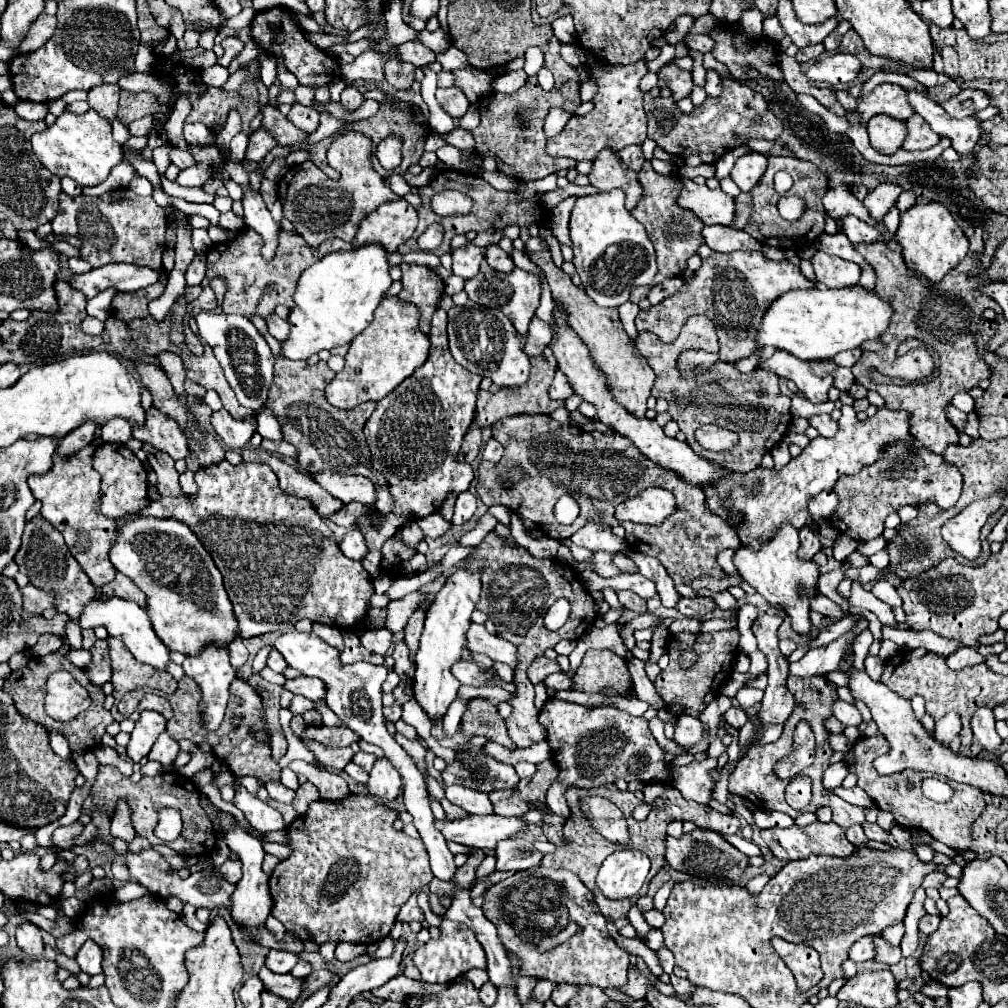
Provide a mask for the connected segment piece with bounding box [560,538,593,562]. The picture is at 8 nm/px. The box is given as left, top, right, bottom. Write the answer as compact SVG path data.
M569 538L561 540L560 543L570 549L575 561L577 562L590 560L590 557L593 555L592 551L576 546Z

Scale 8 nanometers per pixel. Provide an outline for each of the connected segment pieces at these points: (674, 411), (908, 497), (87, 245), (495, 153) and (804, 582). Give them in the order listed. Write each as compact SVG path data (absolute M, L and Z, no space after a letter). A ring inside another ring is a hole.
M706 317L688 319L680 337L672 345L662 343L650 331L640 331L636 341L642 341L642 355L658 377L656 397L668 399L668 413L680 425L680 431L686 433L686 443L694 449L694 453L706 455L706 459L714 459L714 463L722 463L722 467L726 467L728 471L752 471L760 467L762 457L786 435L792 421L790 397L782 393L776 395L776 373L756 369L744 375L734 367L734 363L718 361L708 369L708 373L700 373L694 379L680 379L678 355L684 349L704 349L716 353L716 331ZM704 423L714 423L738 433L738 443L730 449L730 453L712 453L696 443L694 431Z
M918 447L914 451L910 469L906 469L904 475L892 475L890 467L892 463L882 459L878 463L864 467L856 475L842 475L834 483L832 491L840 497L840 503L830 517L832 527L856 541L870 541L882 533L886 515L898 511L904 505L918 505L930 499L938 503L942 509L950 509L960 499L962 475L958 475L954 467L946 467L946 463L942 463L942 457L926 447Z
M116 189L104 193L100 197L70 197L66 193L60 195L60 209L52 221L52 229L56 235L74 235L82 241L80 253L82 259L92 267L102 267L108 263L138 263L146 267L154 267L162 271L162 251L164 251L164 233L166 233L166 209L158 207L152 197L140 197L130 189Z
M528 77L524 87L520 87L516 93L490 93L478 101L480 111L480 125L472 131L472 137L476 141L476 153L480 157L492 157L498 163L498 171L518 179L518 181L532 181L542 179L546 175L552 175L558 171L558 159L550 157L546 153L546 135L544 135L544 119L552 107L562 107L566 111L574 111L578 107L578 85L568 83L562 89L544 91L538 85L536 77ZM516 115L522 115L526 121L526 127L518 125Z
M784 521L776 535L772 535L760 549L752 549L740 545L734 553L734 565L744 581L748 581L770 605L780 607L792 619L792 629L800 635L810 633L810 599L818 595L816 579L818 579L818 565L814 561L800 563L798 555L798 529Z

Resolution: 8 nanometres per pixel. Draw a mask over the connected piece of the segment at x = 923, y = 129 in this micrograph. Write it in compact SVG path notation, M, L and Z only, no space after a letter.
M912 115L910 119L906 119L906 127L908 127L908 137L902 143L902 149L906 151L930 149L940 141L940 137L930 129L926 121L920 119L920 115Z

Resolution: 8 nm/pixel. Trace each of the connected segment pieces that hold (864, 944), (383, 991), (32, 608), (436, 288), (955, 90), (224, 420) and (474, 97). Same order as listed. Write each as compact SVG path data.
M862 937L858 939L850 951L848 951L848 959L852 959L854 963L860 963L860 961L868 961L870 955L874 955L874 951L870 951L870 939L872 937Z
M398 975L394 979L390 979L388 983L384 983L378 989L372 989L372 995L384 1001L402 1001L402 997L406 995L422 995L422 993L430 993L436 995L438 991L444 991L448 985L426 985L420 981L412 981L406 975Z
M26 585L20 589L22 591L22 605L24 613L42 613L48 607L54 607L54 599L50 593L44 593L32 585Z
M400 265L402 271L402 291L398 293L398 299L406 303L414 303L420 311L420 331L428 335L430 329L430 315L438 307L438 301L444 293L444 281L428 267L422 265Z
M949 81L941 86L934 88L929 87L927 91L930 99L937 103L941 103L942 101L950 99L950 97L954 97L954 95L958 95L962 89L955 81Z
M220 409L220 411L212 413L210 421L212 421L212 427L214 427L216 435L228 447L236 447L236 449L242 449L256 431L256 425L252 425L252 421L234 419L226 409Z
M474 67L468 69L456 69L456 87L460 87L464 91L464 95L468 97L470 103L476 103L482 95L492 91L492 81L496 79L496 73L486 73L486 71L478 71Z

